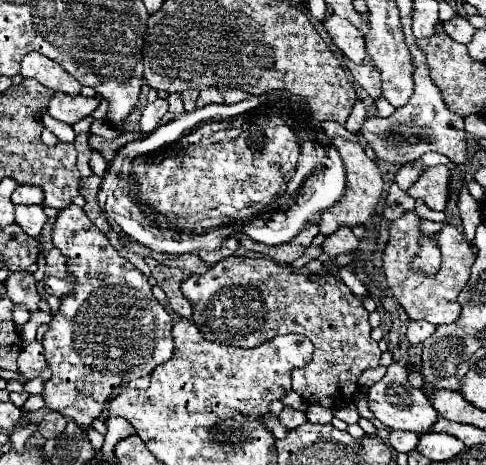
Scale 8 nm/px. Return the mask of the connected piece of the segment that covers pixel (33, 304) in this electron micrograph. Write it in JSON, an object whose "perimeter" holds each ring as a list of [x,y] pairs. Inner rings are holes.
{"perimeter":[[[10,271],[8,279],[6,279],[6,289],[8,289],[8,297],[12,299],[14,305],[26,307],[30,313],[38,311],[38,303],[40,303],[40,295],[34,287],[36,279],[34,273],[30,271]]]}

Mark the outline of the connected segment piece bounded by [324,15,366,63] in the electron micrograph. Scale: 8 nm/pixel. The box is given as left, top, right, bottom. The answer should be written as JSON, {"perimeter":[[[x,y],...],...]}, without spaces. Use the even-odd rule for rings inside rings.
{"perimeter":[[[332,15],[324,21],[324,27],[328,35],[332,37],[332,41],[340,47],[340,51],[344,51],[346,57],[350,57],[354,63],[362,63],[366,59],[364,37],[348,19]]]}

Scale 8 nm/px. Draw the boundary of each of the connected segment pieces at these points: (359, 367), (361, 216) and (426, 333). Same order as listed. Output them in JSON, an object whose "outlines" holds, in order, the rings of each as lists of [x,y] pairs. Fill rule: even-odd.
{"outlines":[[[[228,257],[210,267],[204,275],[190,275],[182,281],[182,293],[190,299],[194,307],[192,321],[208,341],[226,343],[234,347],[256,347],[280,333],[304,333],[314,343],[312,365],[296,369],[292,373],[292,389],[304,397],[306,403],[320,403],[324,407],[338,407],[352,401],[358,387],[358,377],[368,367],[380,365],[388,367],[394,359],[388,351],[378,349],[372,339],[368,325],[368,311],[362,299],[356,297],[340,277],[316,275],[316,273],[294,273],[290,265],[278,265],[268,257]]],[[[332,139],[332,145],[338,149],[344,167],[346,167],[346,177],[348,177],[348,185],[346,185],[346,193],[344,197],[328,211],[324,211],[320,215],[320,233],[322,235],[332,235],[334,231],[338,231],[340,227],[356,227],[356,225],[364,225],[366,221],[370,221],[370,217],[376,213],[378,203],[382,201],[382,189],[384,189],[384,181],[380,175],[378,165],[368,159],[368,155],[364,153],[364,149],[358,143],[346,141],[346,139]]],[[[410,321],[406,337],[408,337],[410,345],[416,347],[416,345],[420,345],[424,339],[428,339],[432,333],[434,333],[434,325],[432,325],[432,323],[428,323],[428,321]]]]}

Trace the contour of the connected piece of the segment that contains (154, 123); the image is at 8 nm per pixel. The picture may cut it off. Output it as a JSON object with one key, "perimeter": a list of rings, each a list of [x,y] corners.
{"perimeter":[[[156,99],[154,103],[148,103],[142,111],[142,119],[140,119],[140,127],[144,133],[152,133],[158,125],[162,115],[168,111],[168,101],[166,99]]]}

